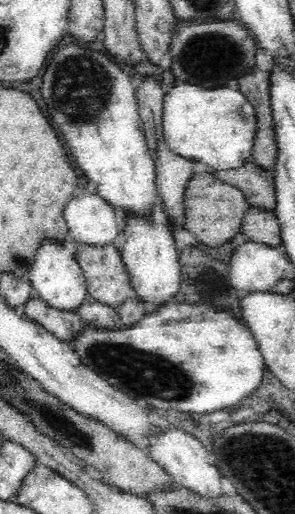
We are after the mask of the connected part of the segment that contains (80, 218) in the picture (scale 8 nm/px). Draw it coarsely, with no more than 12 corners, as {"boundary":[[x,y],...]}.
{"boundary":[[91,186],[64,208],[80,244],[113,243],[115,207]]}

